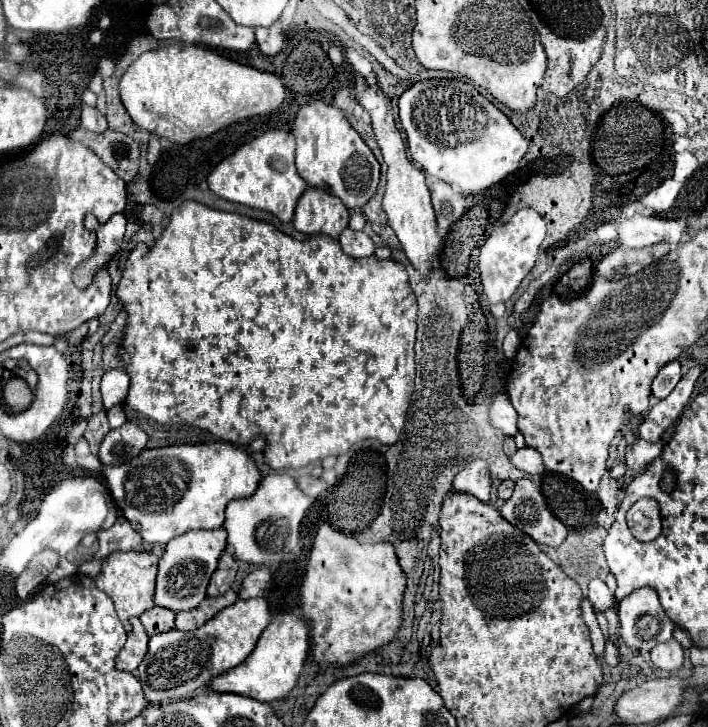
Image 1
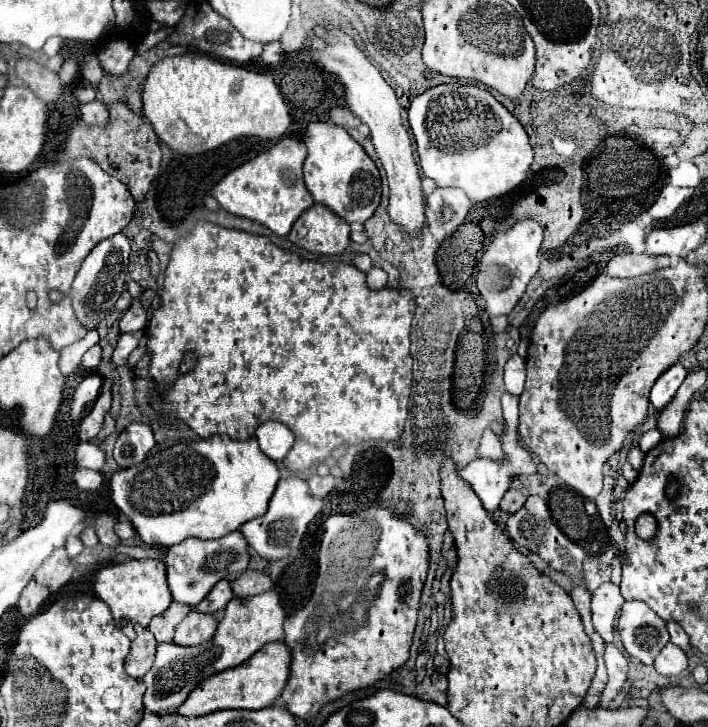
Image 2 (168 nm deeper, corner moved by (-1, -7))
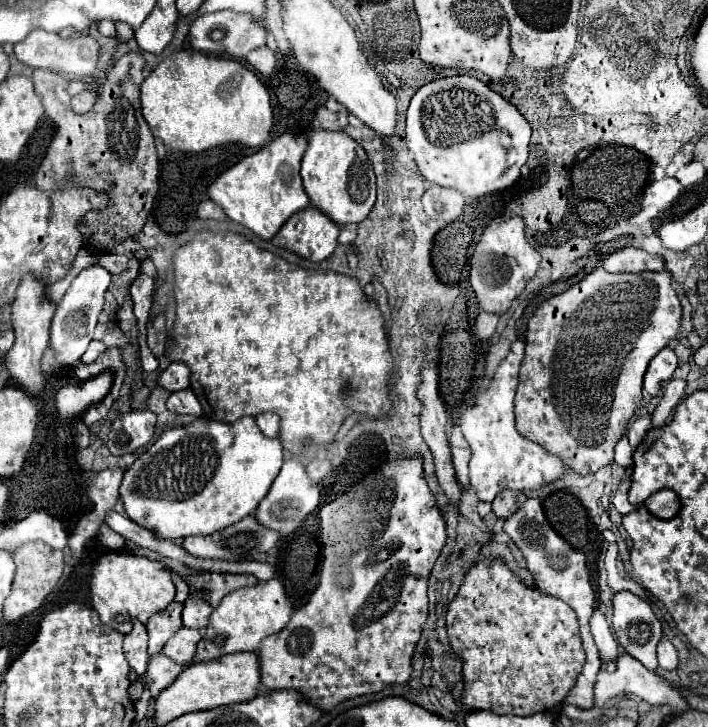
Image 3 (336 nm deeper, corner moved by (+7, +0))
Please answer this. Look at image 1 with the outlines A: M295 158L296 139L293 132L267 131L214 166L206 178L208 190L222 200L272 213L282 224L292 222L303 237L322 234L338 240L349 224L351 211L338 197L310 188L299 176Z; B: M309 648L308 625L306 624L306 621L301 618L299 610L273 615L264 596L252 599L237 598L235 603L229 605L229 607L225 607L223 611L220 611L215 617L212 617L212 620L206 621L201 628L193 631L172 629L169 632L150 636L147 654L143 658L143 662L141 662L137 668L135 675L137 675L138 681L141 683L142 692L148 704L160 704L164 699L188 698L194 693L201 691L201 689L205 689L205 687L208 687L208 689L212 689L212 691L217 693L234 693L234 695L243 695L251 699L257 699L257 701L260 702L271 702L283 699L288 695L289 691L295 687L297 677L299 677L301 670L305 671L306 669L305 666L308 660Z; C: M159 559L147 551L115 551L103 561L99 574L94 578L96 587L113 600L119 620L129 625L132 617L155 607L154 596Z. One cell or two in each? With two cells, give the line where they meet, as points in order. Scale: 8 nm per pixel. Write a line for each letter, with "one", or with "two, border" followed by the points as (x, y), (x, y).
A: two, border (309, 187), (296, 202), (292, 221)
B: two, border (273, 615), (259, 635), (255, 647), (246, 657), (235, 667), (214, 676), (206, 686)
C: one

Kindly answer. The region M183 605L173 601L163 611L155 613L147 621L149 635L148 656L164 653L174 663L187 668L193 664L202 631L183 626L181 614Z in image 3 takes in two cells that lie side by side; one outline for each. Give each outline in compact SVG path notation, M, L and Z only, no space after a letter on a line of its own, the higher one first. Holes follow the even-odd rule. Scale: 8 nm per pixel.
M173 601L163 611L155 613L150 620L147 621L146 627L149 635L148 656L161 653L166 642L171 639L180 627L183 627L181 614L183 605L180 602Z
M186 626L180 627L178 632L166 642L161 653L164 653L174 663L181 665L182 668L187 668L193 664L198 643L202 638L202 631L188 629Z

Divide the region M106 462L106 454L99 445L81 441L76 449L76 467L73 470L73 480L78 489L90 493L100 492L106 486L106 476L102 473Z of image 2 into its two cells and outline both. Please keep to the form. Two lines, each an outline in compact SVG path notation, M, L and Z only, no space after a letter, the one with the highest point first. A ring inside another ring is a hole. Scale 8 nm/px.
M91 441L80 442L75 453L75 465L80 468L95 470L101 472L106 465L106 454L100 449L99 445Z
M77 466L73 470L73 480L78 489L90 493L100 492L106 486L106 476L103 473Z

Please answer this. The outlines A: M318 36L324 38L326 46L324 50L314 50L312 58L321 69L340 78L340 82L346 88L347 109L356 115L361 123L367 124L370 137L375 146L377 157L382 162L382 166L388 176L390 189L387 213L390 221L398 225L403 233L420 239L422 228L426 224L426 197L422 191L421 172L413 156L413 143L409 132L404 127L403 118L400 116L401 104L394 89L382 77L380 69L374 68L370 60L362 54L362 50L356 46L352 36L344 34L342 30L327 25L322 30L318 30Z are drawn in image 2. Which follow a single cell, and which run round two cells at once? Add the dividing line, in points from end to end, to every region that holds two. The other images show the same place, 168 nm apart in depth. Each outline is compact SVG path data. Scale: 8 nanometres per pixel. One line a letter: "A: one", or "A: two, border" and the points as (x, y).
A: one

